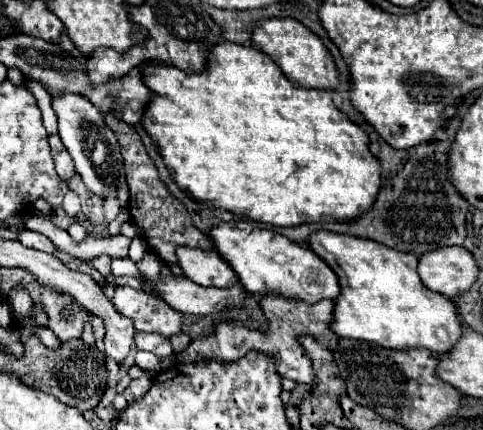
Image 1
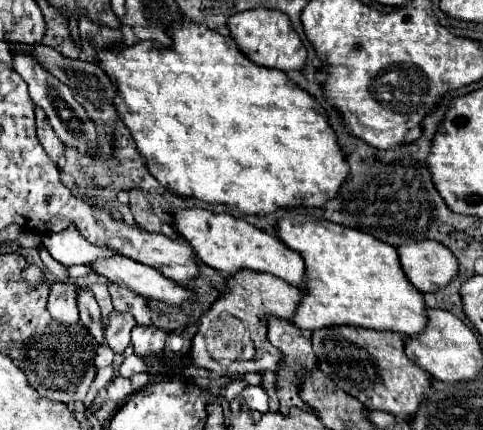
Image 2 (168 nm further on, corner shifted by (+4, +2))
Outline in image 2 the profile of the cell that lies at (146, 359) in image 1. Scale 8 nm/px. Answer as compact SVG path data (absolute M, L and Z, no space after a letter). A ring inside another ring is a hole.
M130 355L130 357L126 357L126 359L122 361L118 373L120 373L122 377L130 377L130 375L140 373L140 371L144 371L144 361L142 361L138 355Z

